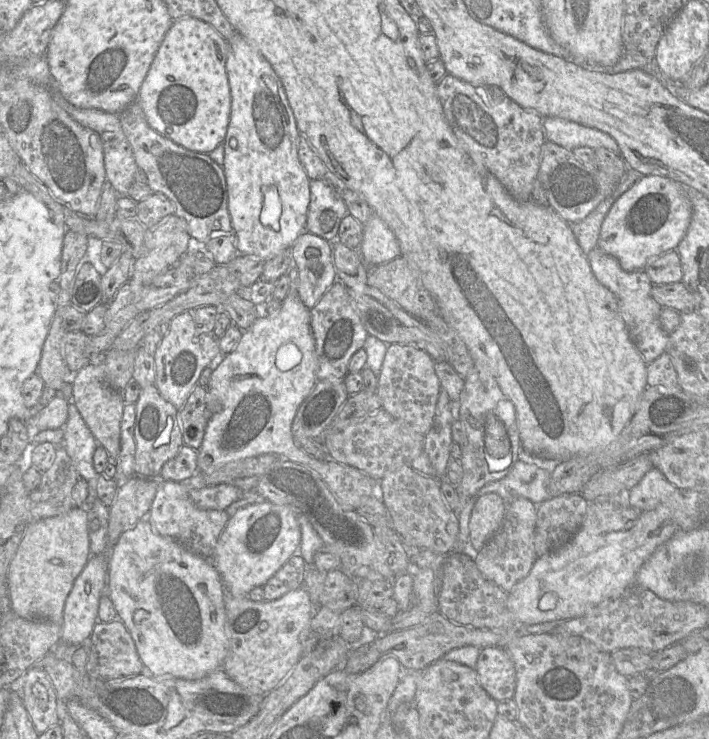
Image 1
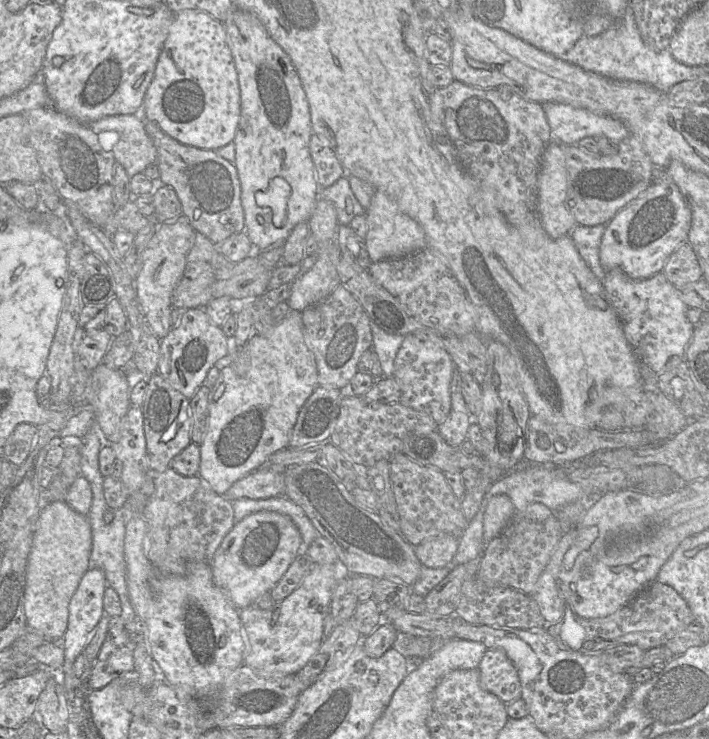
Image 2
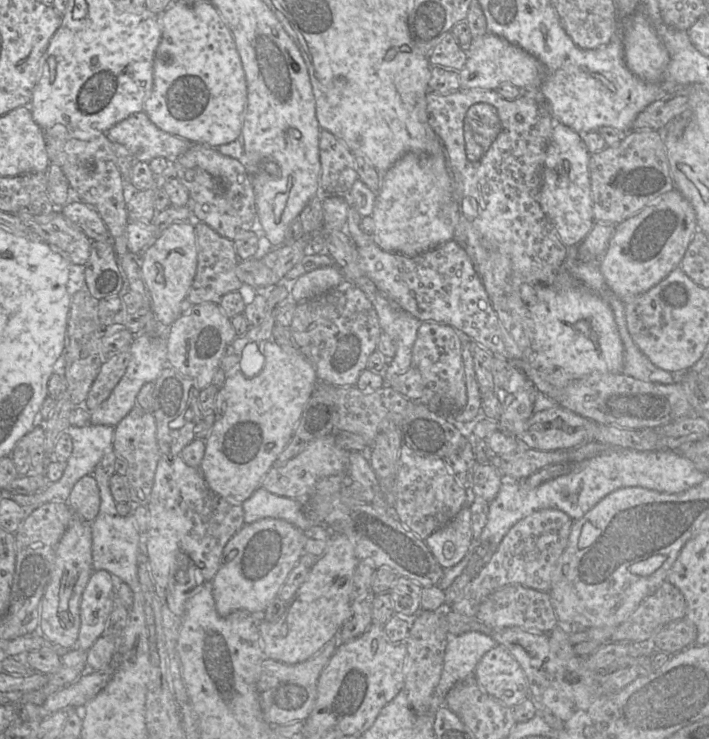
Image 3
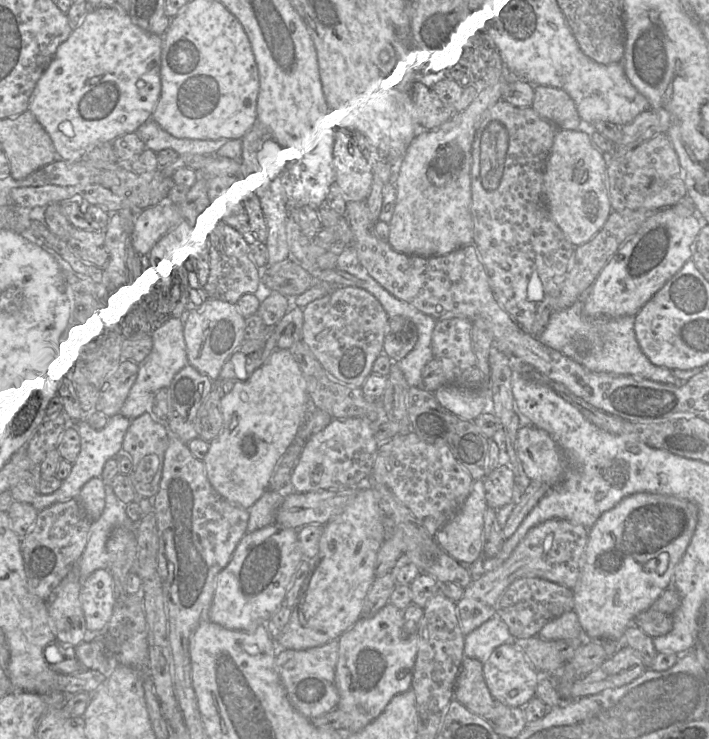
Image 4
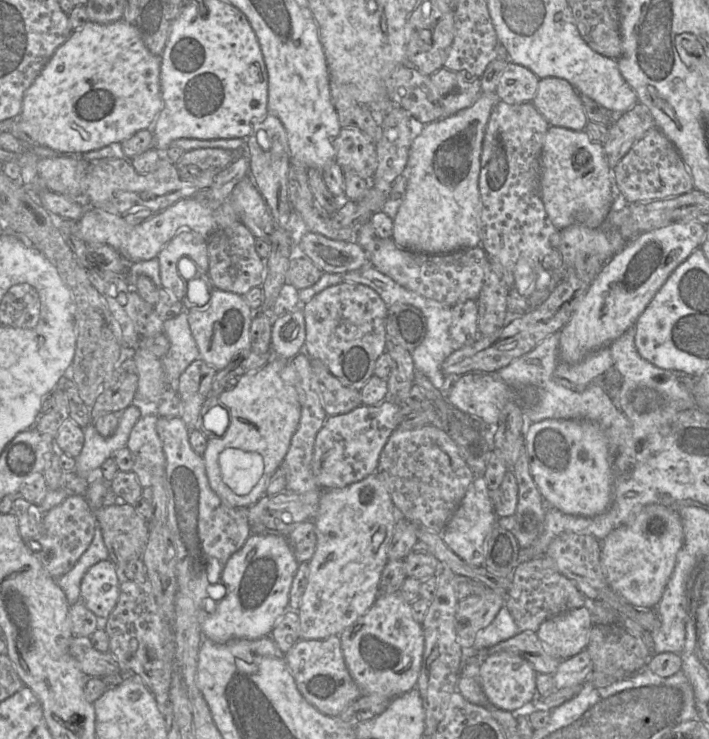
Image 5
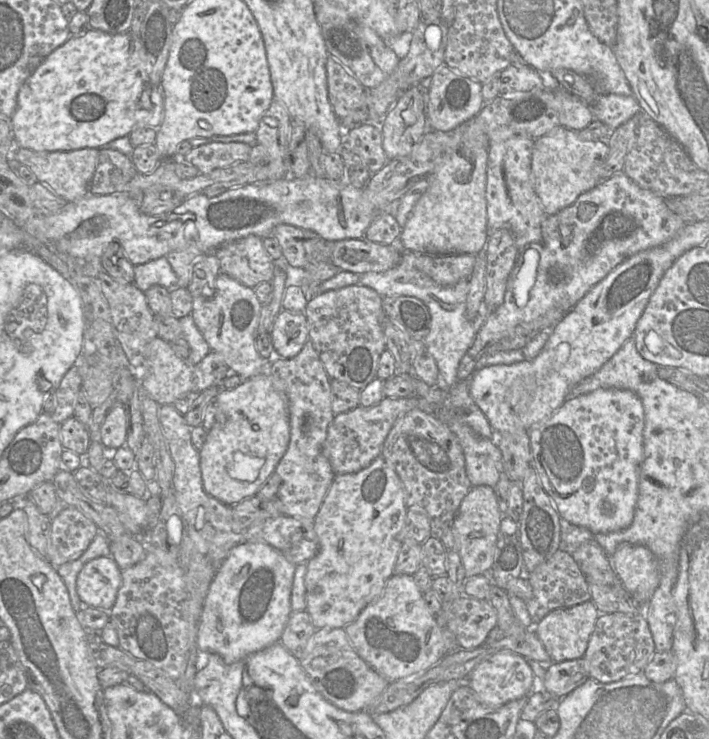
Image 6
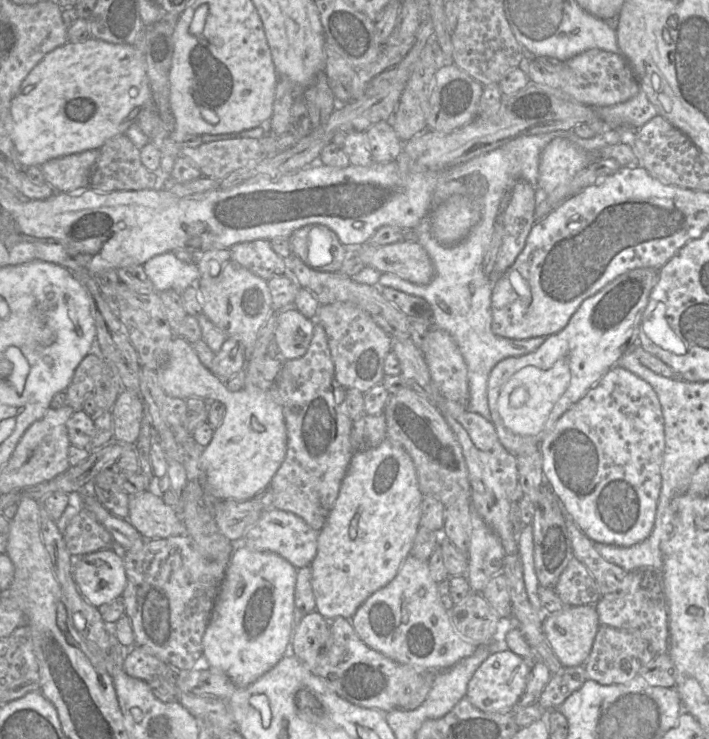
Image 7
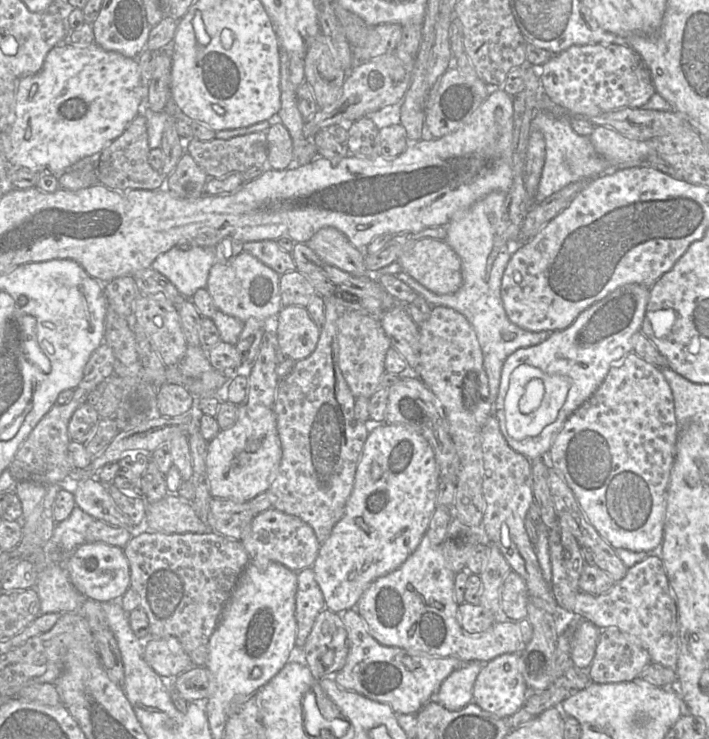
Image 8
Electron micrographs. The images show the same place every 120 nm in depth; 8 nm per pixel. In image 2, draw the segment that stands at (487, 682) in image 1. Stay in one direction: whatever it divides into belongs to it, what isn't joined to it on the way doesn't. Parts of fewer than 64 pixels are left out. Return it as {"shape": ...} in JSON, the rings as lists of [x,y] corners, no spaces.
{"shape":[[[487,650],[478,670],[483,687],[505,704],[521,698],[522,687],[517,669],[502,650]]]}

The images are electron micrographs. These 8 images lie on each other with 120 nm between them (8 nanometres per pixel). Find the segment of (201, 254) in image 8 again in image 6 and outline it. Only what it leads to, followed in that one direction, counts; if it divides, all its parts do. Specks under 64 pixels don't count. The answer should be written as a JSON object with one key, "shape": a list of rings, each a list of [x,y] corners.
{"shape":[[[166,256],[134,266],[136,287],[145,292],[153,285],[160,285],[168,290],[178,286],[178,279]]]}

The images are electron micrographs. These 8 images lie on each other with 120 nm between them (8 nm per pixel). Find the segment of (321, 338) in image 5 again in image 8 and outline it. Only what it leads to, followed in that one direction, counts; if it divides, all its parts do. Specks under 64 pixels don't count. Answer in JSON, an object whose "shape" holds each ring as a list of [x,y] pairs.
{"shape":[[[350,310],[341,313],[337,320],[338,364],[343,378],[353,396],[369,399],[380,387],[380,379],[386,372],[385,356],[391,347],[380,321],[366,312]]]}

